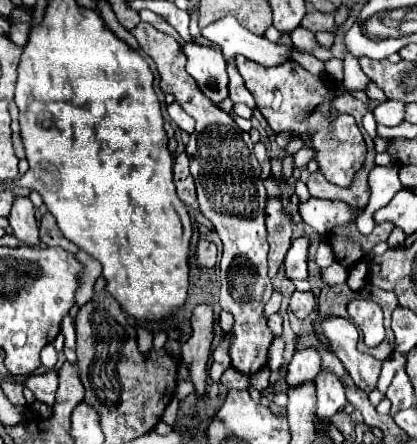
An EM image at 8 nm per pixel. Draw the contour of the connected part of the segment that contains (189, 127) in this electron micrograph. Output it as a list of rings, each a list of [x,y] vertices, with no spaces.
[[[171,103],[171,105],[167,105],[167,113],[169,113],[169,117],[177,123],[179,129],[183,129],[183,131],[187,131],[187,133],[193,133],[193,129],[195,129],[195,121],[193,121],[191,115],[187,115],[187,113],[181,109],[179,103]]]

